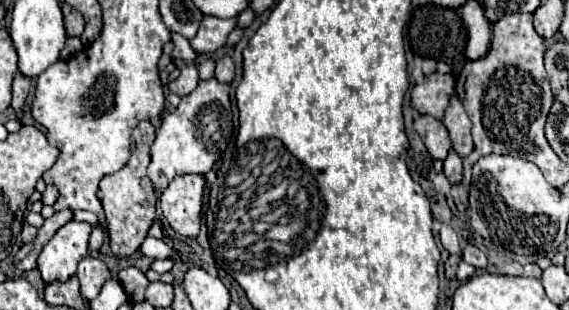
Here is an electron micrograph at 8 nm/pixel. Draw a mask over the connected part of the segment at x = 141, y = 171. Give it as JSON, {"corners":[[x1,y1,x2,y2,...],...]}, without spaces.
{"corners":[[140,122,132,132,132,140,134,144,132,144,130,162,122,170,110,176,104,176,98,186,98,198,108,218,106,230,110,236,110,248,116,256,130,256,132,252,136,252,156,218,156,194,146,172,152,142,154,142,154,126,150,122]]}

